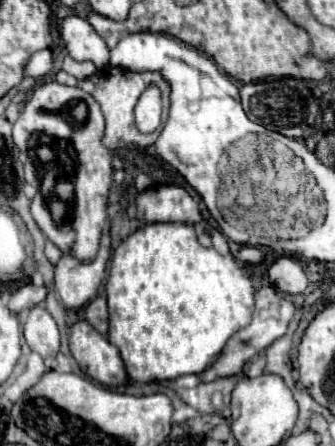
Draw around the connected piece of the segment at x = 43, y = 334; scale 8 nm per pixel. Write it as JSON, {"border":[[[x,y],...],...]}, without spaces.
{"border":[[[41,306],[31,308],[23,324],[23,330],[29,348],[41,354],[49,368],[55,368],[57,366],[55,356],[59,354],[59,330],[51,314]]]}

